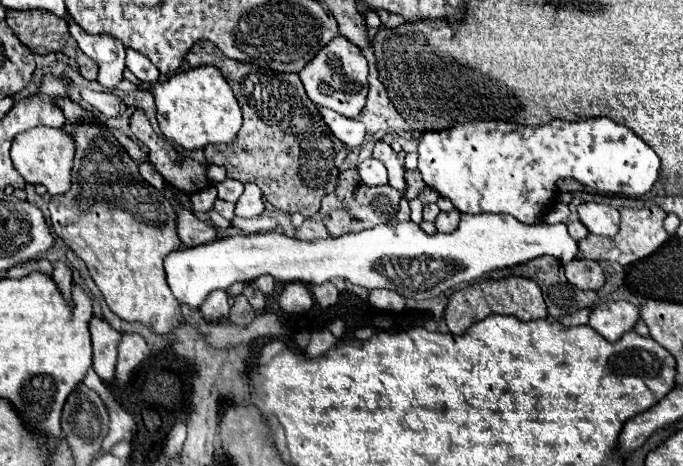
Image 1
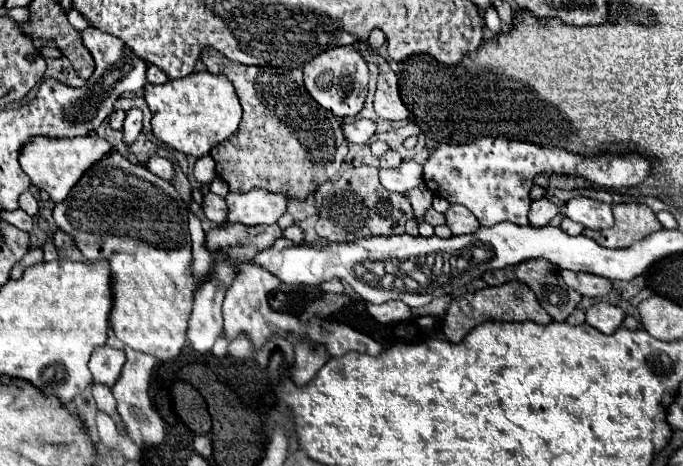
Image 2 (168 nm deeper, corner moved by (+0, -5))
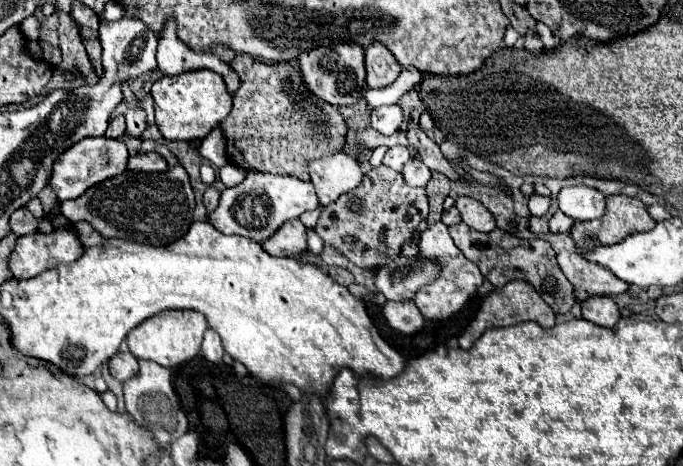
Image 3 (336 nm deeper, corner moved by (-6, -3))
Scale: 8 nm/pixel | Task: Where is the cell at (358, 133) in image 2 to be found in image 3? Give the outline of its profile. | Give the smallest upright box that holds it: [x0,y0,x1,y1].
[370,105,404,135]

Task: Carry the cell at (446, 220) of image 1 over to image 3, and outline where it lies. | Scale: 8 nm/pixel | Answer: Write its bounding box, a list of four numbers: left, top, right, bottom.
[456,197,496,233]

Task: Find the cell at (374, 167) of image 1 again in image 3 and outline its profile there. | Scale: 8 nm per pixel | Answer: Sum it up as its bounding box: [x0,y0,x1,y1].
[402,157,432,187]

